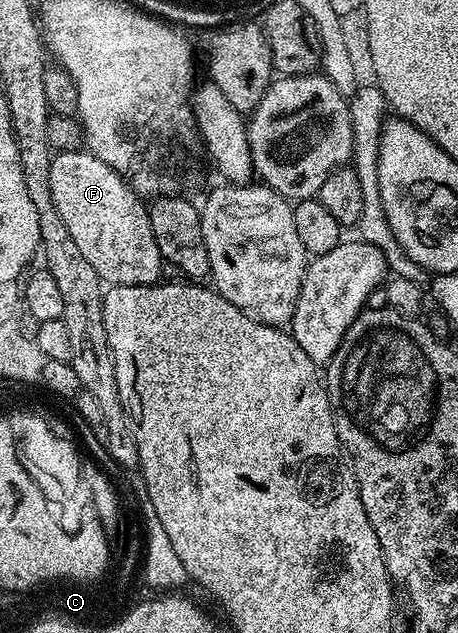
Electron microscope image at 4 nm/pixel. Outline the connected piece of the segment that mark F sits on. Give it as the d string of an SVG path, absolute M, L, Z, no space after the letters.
M89 151L76 153L54 153L51 159L52 203L60 213L60 219L68 227L73 241L80 247L81 254L88 259L107 286L111 285L157 285L164 270L160 247L156 247L156 235L152 235L149 208L108 163L96 159Z

